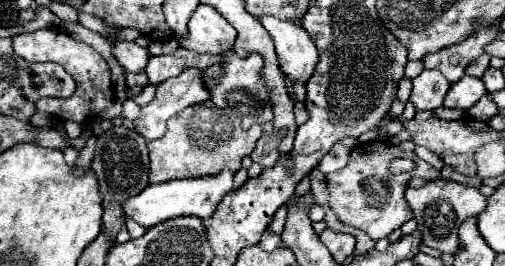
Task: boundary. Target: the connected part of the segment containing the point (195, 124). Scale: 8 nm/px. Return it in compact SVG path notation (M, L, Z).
M196 103L186 107L182 113L168 119L166 135L158 141L150 141L150 183L162 183L184 177L202 177L208 173L218 173L224 165L238 171L242 167L242 159L250 155L256 147L256 141L262 137L262 125L252 125L250 129L242 127L238 117L228 119L220 117L216 107L206 107L204 103Z

